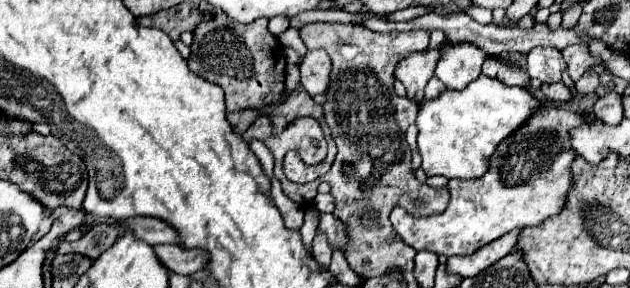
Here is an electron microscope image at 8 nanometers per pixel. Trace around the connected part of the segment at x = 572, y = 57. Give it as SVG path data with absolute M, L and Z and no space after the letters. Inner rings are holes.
M586 45L566 47L566 49L562 51L562 55L564 55L564 61L566 61L566 65L568 65L568 73L570 73L572 81L578 81L578 79L584 75L584 71L588 71L588 69L592 69L592 67L598 67L598 65L608 71L608 67L604 65L604 61L598 59L598 57L592 57Z

